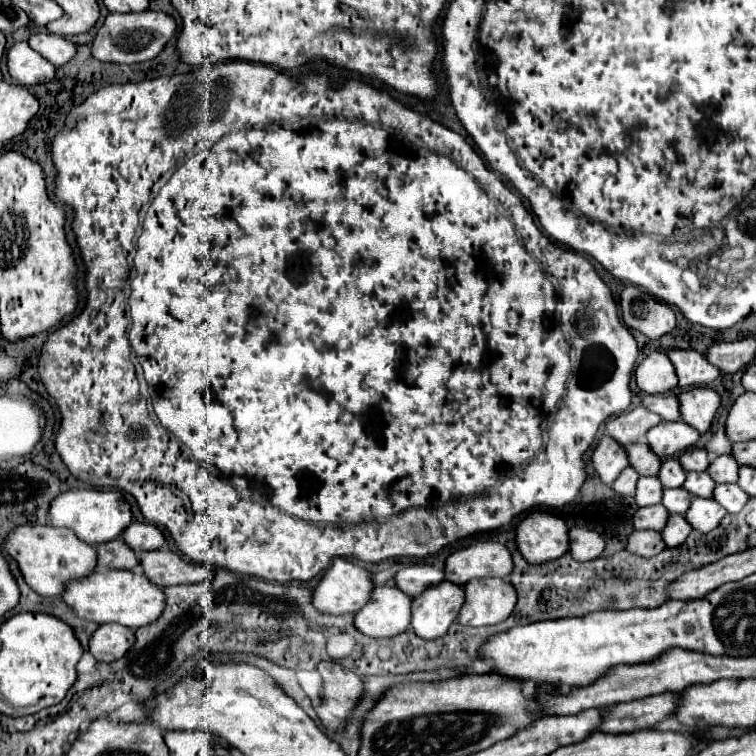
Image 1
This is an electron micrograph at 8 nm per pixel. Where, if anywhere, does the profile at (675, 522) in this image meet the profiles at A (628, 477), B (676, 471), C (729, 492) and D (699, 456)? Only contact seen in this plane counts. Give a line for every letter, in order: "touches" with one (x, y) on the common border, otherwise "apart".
A: apart
B: apart
C: apart
D: apart

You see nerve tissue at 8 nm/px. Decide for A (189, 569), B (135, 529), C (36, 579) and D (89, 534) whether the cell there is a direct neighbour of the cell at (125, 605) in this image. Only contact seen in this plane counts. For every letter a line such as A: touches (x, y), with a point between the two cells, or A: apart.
A: touches (152, 580)
B: apart
C: touches (77, 580)
D: apart

